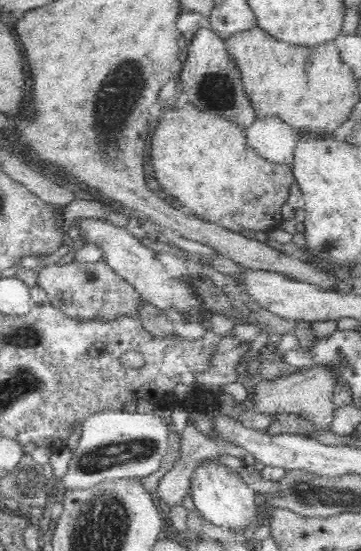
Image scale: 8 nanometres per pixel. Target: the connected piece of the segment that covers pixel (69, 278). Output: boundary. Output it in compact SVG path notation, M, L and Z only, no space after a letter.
M104 257L97 262L73 259L64 266L47 266L38 272L38 285L45 290L53 306L78 322L115 322L121 316L138 319L139 310L147 304L136 288L121 278Z

